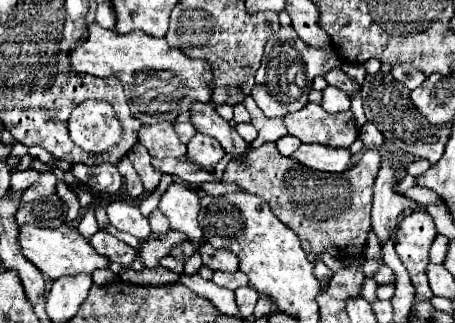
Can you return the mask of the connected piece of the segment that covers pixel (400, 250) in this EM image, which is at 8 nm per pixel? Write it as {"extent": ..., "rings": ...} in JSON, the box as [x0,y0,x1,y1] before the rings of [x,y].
{"extent":[394,212,436,304],"rings":[[[412,212],[398,224],[394,236],[394,248],[402,264],[406,266],[410,280],[416,288],[414,304],[426,302],[432,298],[432,290],[428,286],[426,266],[430,262],[430,246],[436,238],[434,220],[428,212]]]}

